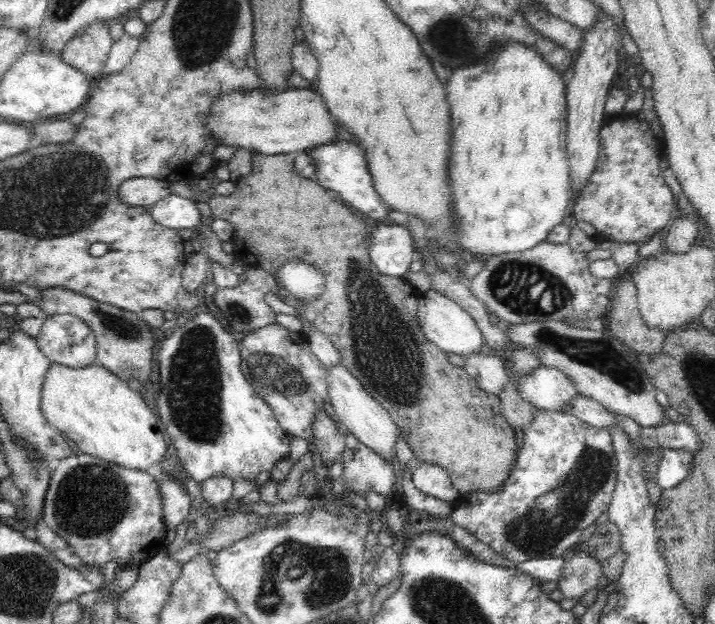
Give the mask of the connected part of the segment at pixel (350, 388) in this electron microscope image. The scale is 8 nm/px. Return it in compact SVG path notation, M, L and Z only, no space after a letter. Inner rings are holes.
M338 364L336 368L328 368L327 379L327 391L335 414L346 426L350 435L354 436L364 447L368 447L368 449L378 454L378 457L382 457L384 461L388 461L392 465L400 431L388 411L380 406L380 403L377 403L368 394L368 391L364 390L364 387L360 385L360 381L357 381L342 364Z

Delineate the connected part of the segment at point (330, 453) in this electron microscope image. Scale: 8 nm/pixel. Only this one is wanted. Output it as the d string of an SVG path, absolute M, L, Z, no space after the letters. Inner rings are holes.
M326 411L317 414L317 421L313 424L315 444L322 462L329 467L341 460L346 446L346 440L336 429L336 424Z

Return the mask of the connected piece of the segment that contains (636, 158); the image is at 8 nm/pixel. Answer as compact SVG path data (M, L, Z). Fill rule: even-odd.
M635 115L608 119L599 137L596 170L579 192L572 213L577 221L590 222L610 240L647 243L658 230L666 230L676 212L675 195L660 169L658 142L647 120L638 121Z

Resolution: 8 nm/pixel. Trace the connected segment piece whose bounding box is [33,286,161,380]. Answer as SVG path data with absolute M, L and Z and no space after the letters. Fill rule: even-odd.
M61 286L40 290L40 300L33 304L44 311L46 318L74 316L82 320L85 326L88 326L94 334L98 346L96 363L104 366L115 376L124 378L124 380L128 380L131 376L138 380L146 380L150 377L152 360L154 360L152 358L152 348L159 341L161 335L151 332L149 327L141 320L141 317L134 314L134 312L130 313L116 306L100 303L98 300L72 292L72 290Z

